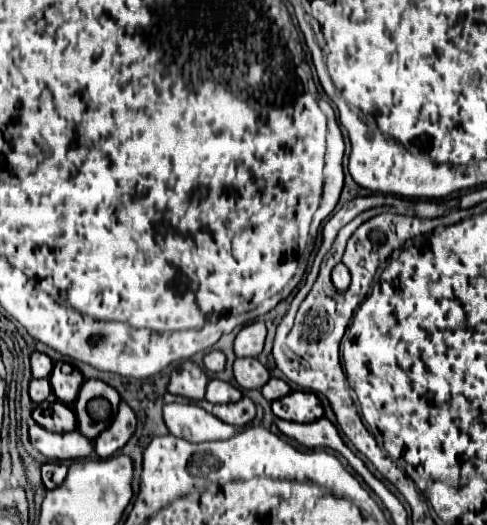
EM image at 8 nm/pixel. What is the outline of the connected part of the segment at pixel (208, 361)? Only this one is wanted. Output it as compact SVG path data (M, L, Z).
M213 350L213 352L209 352L209 354L205 354L205 366L207 366L207 370L211 370L211 372L221 372L223 368L225 368L225 354L223 352L219 352L219 350Z

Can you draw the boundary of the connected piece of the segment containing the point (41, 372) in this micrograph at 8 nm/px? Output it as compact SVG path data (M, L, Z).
M33 352L31 354L31 370L33 370L33 378L47 378L51 376L51 368L53 368L53 362L47 354L41 354L41 352Z

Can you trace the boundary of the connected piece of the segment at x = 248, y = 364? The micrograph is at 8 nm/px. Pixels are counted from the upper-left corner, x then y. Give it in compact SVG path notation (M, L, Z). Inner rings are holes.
M237 358L233 364L233 372L239 386L249 390L257 390L265 386L265 382L271 378L267 368L257 358Z

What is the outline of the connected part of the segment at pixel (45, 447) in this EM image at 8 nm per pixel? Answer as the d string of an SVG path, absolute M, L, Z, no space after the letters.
M31 422L29 440L41 454L55 460L77 460L77 458L89 458L93 454L93 442L87 442L87 438L79 434L79 430L57 434L45 430L37 422Z

